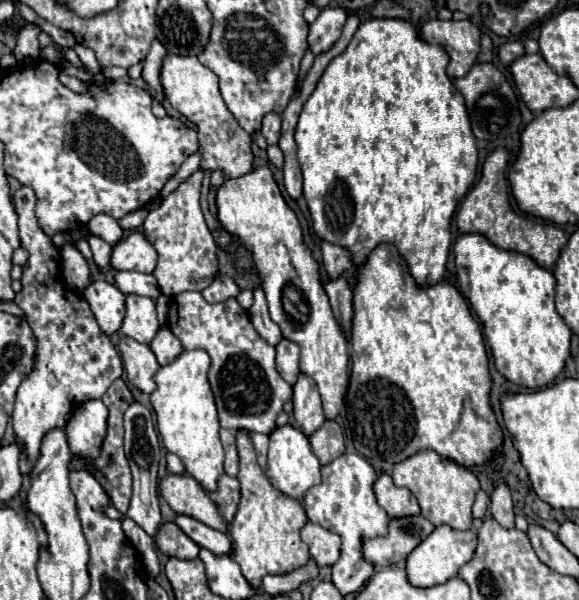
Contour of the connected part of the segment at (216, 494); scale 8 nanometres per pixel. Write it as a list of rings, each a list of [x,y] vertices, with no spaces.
[[[222,474],[218,478],[218,488],[214,492],[206,490],[206,494],[218,506],[220,516],[224,518],[224,522],[230,524],[234,520],[234,514],[238,510],[238,500],[240,500],[240,484],[238,484],[238,480],[228,476],[228,474]]]

